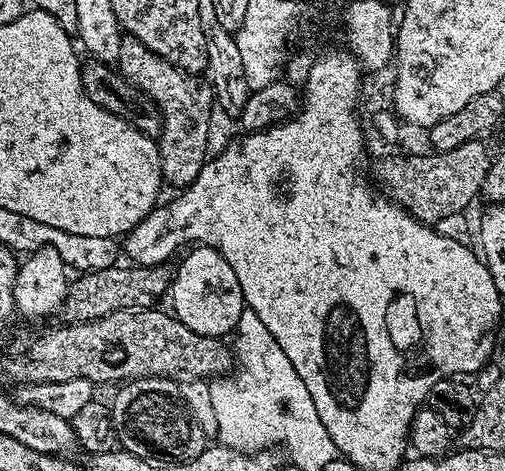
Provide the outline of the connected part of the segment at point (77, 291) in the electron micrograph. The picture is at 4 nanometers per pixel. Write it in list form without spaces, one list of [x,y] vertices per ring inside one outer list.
[[[155,264],[152,268],[143,268],[141,266],[126,266],[122,268],[115,266],[113,268],[102,269],[99,272],[87,272],[79,275],[78,281],[71,283],[66,289],[66,298],[62,301],[60,309],[61,315],[66,315],[65,319],[72,324],[83,324],[96,318],[104,318],[113,312],[128,312],[132,308],[153,308],[159,302],[158,299],[165,297],[170,291],[172,283],[172,272],[166,264]]]

